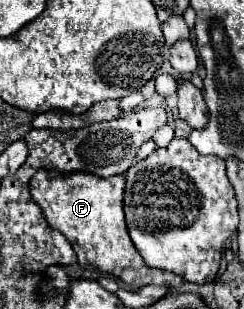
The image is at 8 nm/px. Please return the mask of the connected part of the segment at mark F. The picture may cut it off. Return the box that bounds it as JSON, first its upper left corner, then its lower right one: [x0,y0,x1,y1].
[30,170,184,290]

